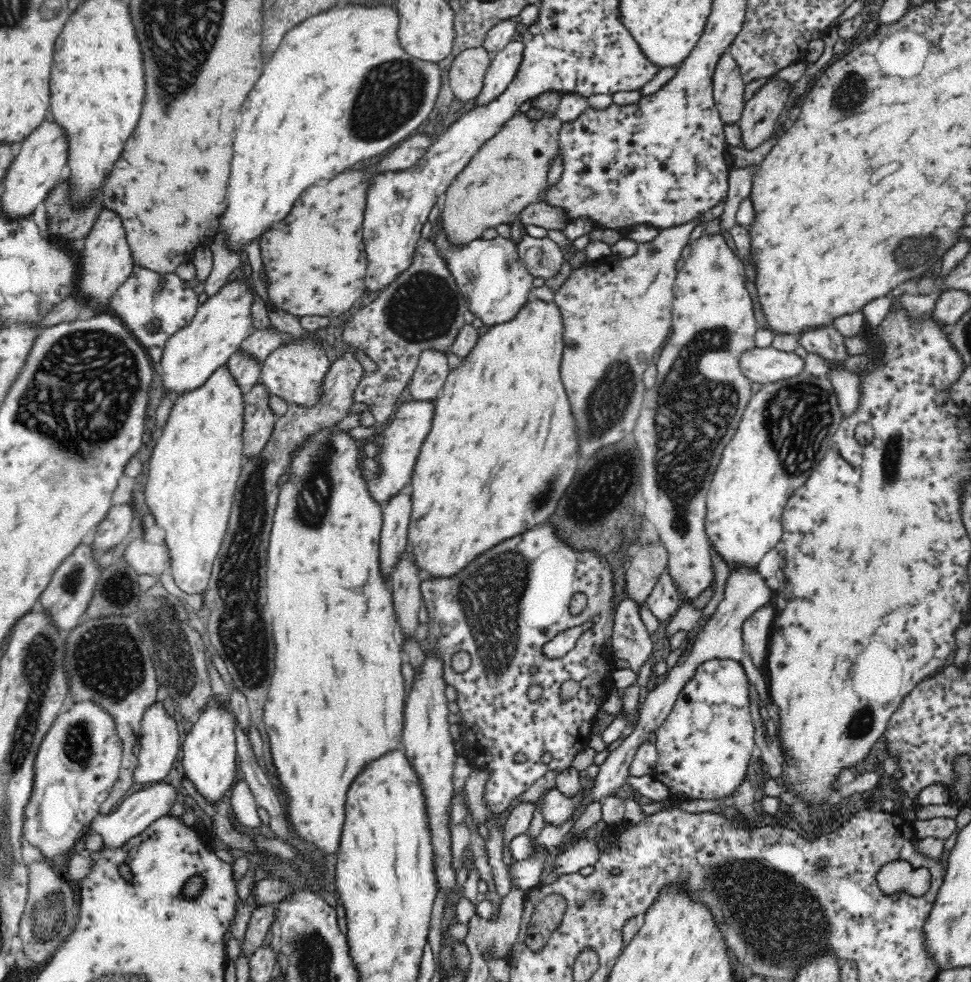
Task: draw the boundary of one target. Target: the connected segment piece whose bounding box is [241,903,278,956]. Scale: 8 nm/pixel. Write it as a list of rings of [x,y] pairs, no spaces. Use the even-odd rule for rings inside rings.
[[[262,903],[252,910],[244,940],[241,942],[241,953],[250,956],[259,946],[266,943],[277,914],[277,903]]]

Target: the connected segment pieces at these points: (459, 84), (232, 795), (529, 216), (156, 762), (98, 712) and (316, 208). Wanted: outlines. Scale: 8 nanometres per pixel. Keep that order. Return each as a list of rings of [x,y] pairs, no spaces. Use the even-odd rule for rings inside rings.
[[[482,46],[467,48],[455,56],[449,68],[449,83],[457,101],[472,102],[478,96],[492,55]]]
[[[244,780],[236,782],[229,793],[230,805],[236,821],[247,829],[262,826],[262,819],[257,811],[257,804],[248,784]]]
[[[541,200],[536,204],[524,209],[518,218],[524,225],[534,225],[545,228],[546,230],[564,231],[572,220],[566,215],[563,208],[550,205],[550,203]]]
[[[156,699],[152,706],[146,708],[142,722],[140,722],[140,731],[140,752],[137,756],[135,783],[149,785],[162,782],[168,776],[168,772],[172,769],[172,764],[180,752],[180,732],[178,732],[176,720],[172,716],[168,716],[163,700]]]
[[[88,699],[76,701],[56,718],[36,756],[34,792],[24,810],[24,838],[41,851],[44,859],[52,860],[73,851],[75,844],[88,835],[93,818],[101,813],[100,805],[106,802],[119,780],[122,758],[123,743],[118,735],[116,720],[99,702]]]
[[[430,134],[412,135],[386,156],[366,170],[348,169],[337,174],[332,180],[318,181],[310,185],[296,200],[291,211],[268,231],[262,234],[259,245],[263,260],[263,272],[268,284],[268,292],[276,306],[296,317],[328,316],[338,317],[350,313],[357,302],[366,294],[367,255],[363,238],[363,216],[368,170],[402,170],[416,166],[425,152],[434,144]]]

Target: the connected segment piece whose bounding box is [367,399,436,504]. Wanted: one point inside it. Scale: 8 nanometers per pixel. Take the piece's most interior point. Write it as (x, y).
(399, 443)

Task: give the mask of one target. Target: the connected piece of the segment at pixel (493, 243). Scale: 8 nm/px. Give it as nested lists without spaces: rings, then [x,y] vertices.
[[[445,228],[439,229],[430,239],[438,250],[438,257],[454,277],[467,310],[488,326],[512,320],[528,301],[534,279],[524,260],[520,259],[518,244],[502,236],[492,240],[481,237],[468,244],[455,244],[449,240]]]

